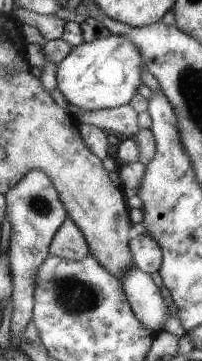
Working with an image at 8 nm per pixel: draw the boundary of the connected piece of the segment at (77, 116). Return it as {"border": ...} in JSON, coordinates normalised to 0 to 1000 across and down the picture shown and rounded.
{"border":[[[337,285],[327,307],[356,313],[381,343],[421,341],[465,346],[505,363],[554,363],[594,374],[663,374],[683,363],[678,307],[663,307],[634,288],[589,291],[559,299],[500,302],[485,307],[406,307]]]}

